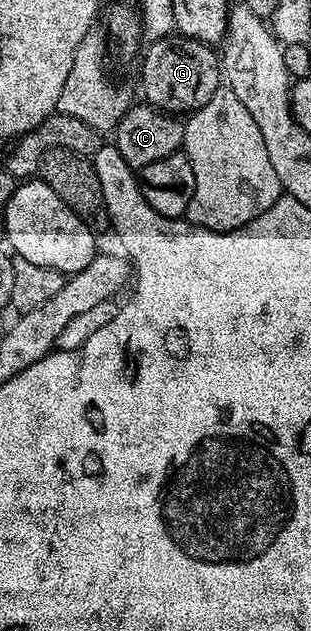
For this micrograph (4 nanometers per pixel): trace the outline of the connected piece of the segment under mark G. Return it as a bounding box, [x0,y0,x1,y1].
[139,37,221,117]

